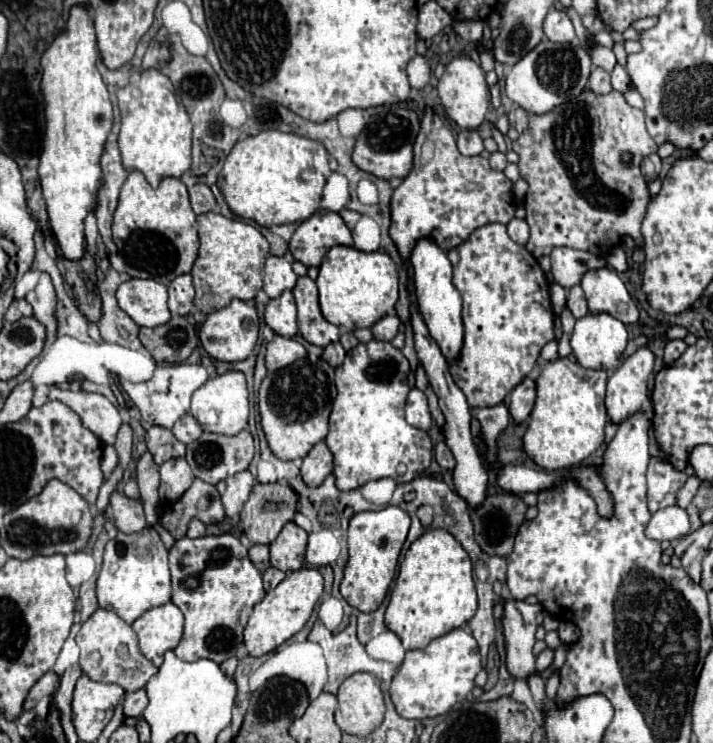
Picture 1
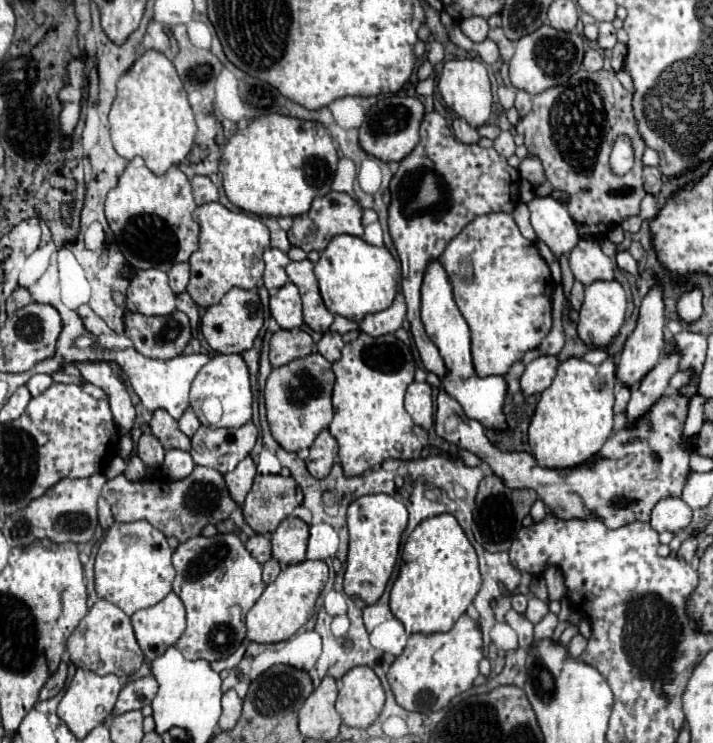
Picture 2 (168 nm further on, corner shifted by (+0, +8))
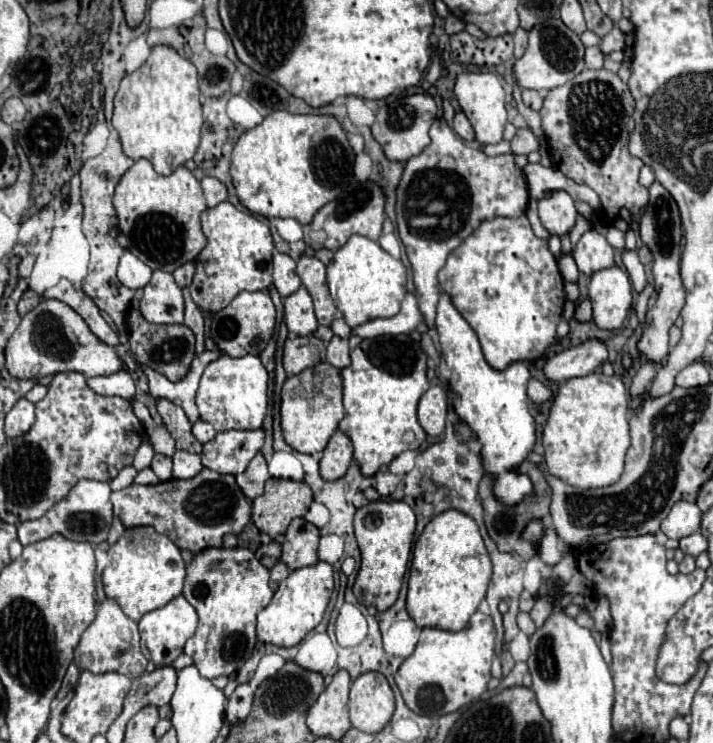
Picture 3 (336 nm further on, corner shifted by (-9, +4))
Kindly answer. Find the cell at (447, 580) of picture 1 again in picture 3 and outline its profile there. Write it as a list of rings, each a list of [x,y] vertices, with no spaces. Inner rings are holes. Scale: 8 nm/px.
[[[463,512],[437,514],[417,538],[407,586],[407,612],[417,628],[463,630],[491,582],[491,560],[475,520]]]

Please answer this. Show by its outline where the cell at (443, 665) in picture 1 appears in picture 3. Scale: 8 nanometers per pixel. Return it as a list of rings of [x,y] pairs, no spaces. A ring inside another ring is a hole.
[[[475,612],[469,626],[459,632],[439,628],[423,628],[415,652],[399,666],[395,684],[403,694],[405,704],[423,716],[443,716],[477,700],[491,678],[491,660],[495,650],[495,626],[491,616]]]

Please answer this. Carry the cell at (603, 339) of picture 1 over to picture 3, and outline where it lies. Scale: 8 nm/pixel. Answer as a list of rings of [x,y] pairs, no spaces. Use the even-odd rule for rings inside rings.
[[[617,266],[595,272],[589,284],[589,300],[597,328],[619,330],[633,304],[633,286],[627,272]]]

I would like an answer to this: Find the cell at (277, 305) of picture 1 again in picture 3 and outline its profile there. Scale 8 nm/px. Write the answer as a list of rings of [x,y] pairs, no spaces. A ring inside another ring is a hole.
[[[305,286],[285,298],[285,324],[289,332],[297,336],[307,336],[317,330],[317,318],[313,312],[313,302]]]

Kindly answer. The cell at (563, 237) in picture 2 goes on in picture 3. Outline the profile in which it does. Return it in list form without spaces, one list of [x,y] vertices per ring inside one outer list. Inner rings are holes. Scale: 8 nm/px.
[[[553,192],[551,198],[539,200],[539,218],[549,234],[569,234],[577,220],[573,198],[567,192]]]

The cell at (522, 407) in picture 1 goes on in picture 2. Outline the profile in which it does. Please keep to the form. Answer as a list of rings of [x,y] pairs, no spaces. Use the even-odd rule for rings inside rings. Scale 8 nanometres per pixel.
[[[538,356],[536,360],[532,360],[520,378],[522,392],[528,396],[544,392],[552,384],[556,376],[556,368],[558,368],[556,356]]]

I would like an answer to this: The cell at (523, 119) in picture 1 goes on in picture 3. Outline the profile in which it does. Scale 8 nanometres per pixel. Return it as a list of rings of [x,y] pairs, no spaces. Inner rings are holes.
[[[523,90],[523,104],[533,108],[535,112],[539,112],[543,106],[543,94],[537,90]]]

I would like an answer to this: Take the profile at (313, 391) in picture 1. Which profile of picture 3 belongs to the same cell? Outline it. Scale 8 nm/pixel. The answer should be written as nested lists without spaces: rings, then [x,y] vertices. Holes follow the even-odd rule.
[[[319,362],[313,368],[307,368],[295,376],[289,376],[281,392],[281,428],[285,442],[301,452],[313,454],[321,452],[331,434],[337,430],[341,418],[345,416],[341,404],[341,370],[329,362]]]

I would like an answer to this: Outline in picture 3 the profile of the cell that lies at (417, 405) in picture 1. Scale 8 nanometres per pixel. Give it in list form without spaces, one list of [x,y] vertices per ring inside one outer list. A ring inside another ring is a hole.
[[[431,386],[419,400],[417,418],[423,430],[429,436],[439,436],[445,430],[445,414],[447,414],[447,392],[443,386]]]

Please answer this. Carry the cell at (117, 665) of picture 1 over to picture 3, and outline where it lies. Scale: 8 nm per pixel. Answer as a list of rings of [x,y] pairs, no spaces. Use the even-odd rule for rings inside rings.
[[[105,600],[97,606],[97,616],[83,632],[79,646],[75,648],[75,660],[81,670],[89,670],[93,674],[117,672],[127,678],[139,678],[147,668],[147,658],[139,648],[139,630],[137,622],[127,618],[115,600]]]

